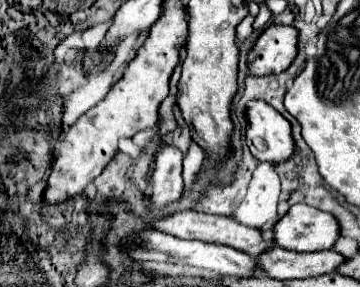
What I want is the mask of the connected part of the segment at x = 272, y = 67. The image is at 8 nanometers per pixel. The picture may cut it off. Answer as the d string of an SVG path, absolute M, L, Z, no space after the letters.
M270 25L256 39L248 53L248 69L252 75L272 75L288 69L296 57L298 31L286 25Z

